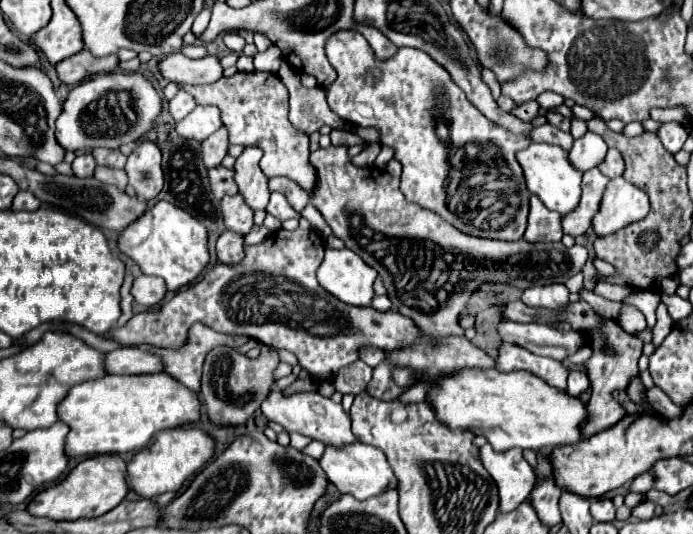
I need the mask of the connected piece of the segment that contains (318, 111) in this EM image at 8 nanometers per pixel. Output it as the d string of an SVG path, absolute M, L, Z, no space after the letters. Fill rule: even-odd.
M282 62L278 76L290 90L290 118L296 128L308 134L320 130L324 124L332 128L348 128L342 118L336 118L336 114L328 110L324 90L318 86L304 88L300 82L300 72L288 66L288 62Z

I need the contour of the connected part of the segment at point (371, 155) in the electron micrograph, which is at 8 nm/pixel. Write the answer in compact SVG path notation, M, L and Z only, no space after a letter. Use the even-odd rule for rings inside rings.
M371 143L368 145L368 147L366 147L364 151L352 157L352 163L357 167L362 167L362 168L371 167L379 153L380 153L379 144ZM371 145L372 147L370 147ZM374 145L377 145L377 146L374 146Z

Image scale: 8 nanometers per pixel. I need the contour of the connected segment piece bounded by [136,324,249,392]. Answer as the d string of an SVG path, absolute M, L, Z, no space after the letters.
M196 324L190 330L190 340L188 340L188 346L184 346L184 350L158 350L154 346L136 346L136 348L162 354L164 362L166 362L164 372L174 374L176 380L180 380L184 386L198 392L200 390L202 364L204 364L206 354L214 346L225 345L235 349L247 343L248 340L249 338L246 336L216 334L214 330L208 330L208 326Z

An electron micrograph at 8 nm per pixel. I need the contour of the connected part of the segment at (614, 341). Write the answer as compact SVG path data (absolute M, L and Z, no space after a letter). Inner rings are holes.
M604 320L604 328L602 330L604 330L606 338L592 336L590 346L594 348L594 354L586 362L588 378L590 378L590 384L592 384L592 396L588 400L588 412L592 414L592 422L588 422L588 434L596 434L596 432L602 432L602 430L608 430L608 426L614 426L616 422L620 422L620 418L626 416L626 410L612 398L612 390L626 388L626 384L632 380L632 376L638 374L638 358L642 354L642 340L638 340L636 336L626 334L616 322ZM604 346L614 348L616 356L602 354Z

